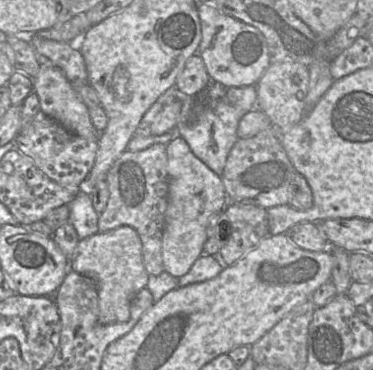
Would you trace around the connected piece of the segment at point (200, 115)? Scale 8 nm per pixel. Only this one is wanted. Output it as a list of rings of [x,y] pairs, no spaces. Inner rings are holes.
[[[256,85],[230,87],[222,98],[212,103],[196,107],[196,101],[183,101],[179,122],[176,128],[163,135],[135,134],[129,141],[127,150],[142,151],[153,144],[168,144],[177,137],[183,138],[193,154],[218,176],[222,176],[228,154],[239,139],[237,128],[241,117],[256,107]]]

